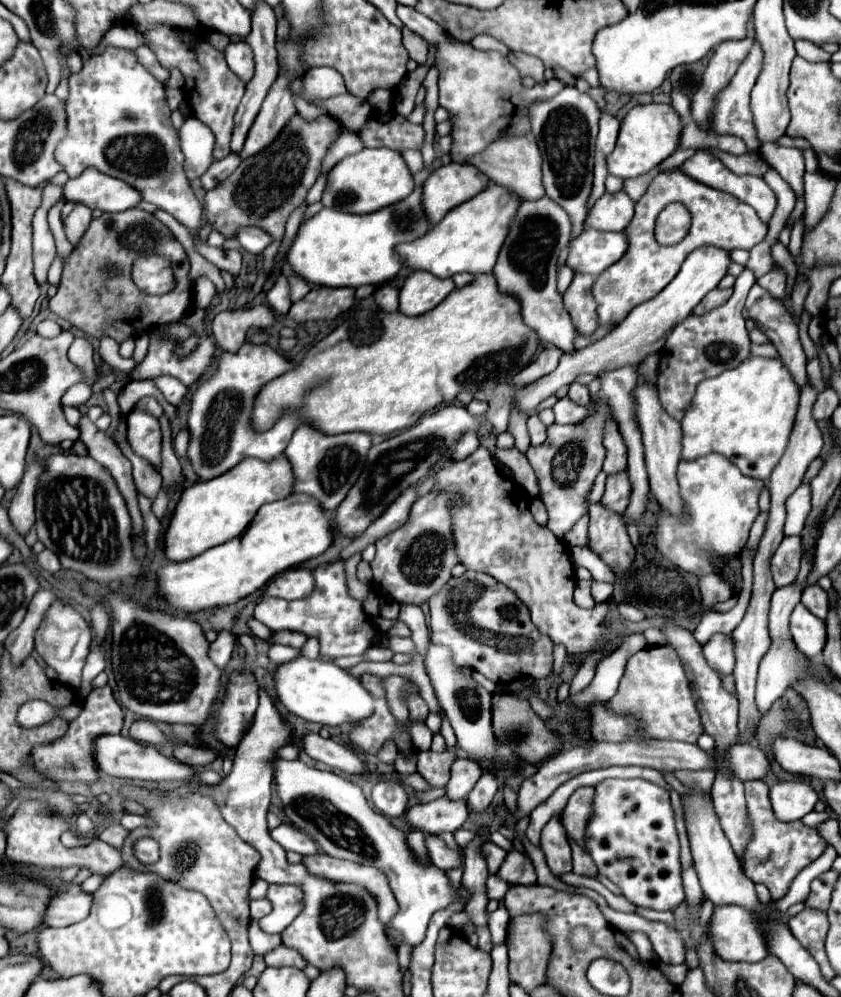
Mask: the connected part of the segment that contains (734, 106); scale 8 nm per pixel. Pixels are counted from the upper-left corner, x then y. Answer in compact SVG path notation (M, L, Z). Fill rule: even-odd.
M754 42L750 54L740 64L734 78L728 82L728 86L724 86L724 90L720 94L716 94L716 102L714 102L714 110L712 110L712 122L710 122L712 132L740 136L746 142L748 150L758 150L760 148L760 144L756 142L756 128L752 126L752 112L748 112L750 90L756 84L756 78L758 78L760 70L762 70L762 50L760 50L760 44Z

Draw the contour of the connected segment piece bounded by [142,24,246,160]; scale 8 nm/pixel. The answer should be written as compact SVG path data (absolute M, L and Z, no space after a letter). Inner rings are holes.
M168 24L150 26L142 34L148 40L158 62L166 70L178 68L182 72L182 76L184 76L182 92L186 92L186 102L192 110L192 116L198 118L200 122L204 122L214 132L214 138L216 138L214 160L224 158L224 154L230 152L230 138L232 138L232 130L234 130L234 112L236 112L236 106L240 104L240 98L244 96L246 84L240 82L240 78L236 78L236 74L228 68L228 64L224 62L224 54L218 48L214 48L212 44L208 44L202 36L196 36L196 42L192 42L188 38L188 34L184 34L180 28L168 26Z

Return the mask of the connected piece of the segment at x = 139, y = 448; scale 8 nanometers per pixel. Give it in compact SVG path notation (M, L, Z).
M132 410L126 416L128 424L128 442L132 450L150 460L156 468L160 466L160 444L162 444L162 434L158 428L158 420L152 418L152 414L144 414L144 410Z

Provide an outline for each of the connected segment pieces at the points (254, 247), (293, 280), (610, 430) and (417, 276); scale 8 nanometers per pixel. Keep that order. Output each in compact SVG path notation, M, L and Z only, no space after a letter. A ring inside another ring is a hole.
M246 226L246 228L240 228L236 232L236 240L240 242L240 246L252 254L260 254L270 242L272 238L260 230L260 228L252 228L252 226Z
M290 276L288 278L288 286L290 286L290 300L292 302L298 302L300 298L304 298L312 288L310 288L310 284L308 282L304 282L304 278L300 280L298 276Z
M610 416L608 422L606 422L606 428L604 428L604 446L608 450L606 454L606 460L604 460L604 472L608 476L612 474L620 474L620 470L626 470L626 462L628 462L628 456L626 456L626 444L618 432L618 426L614 422L614 418Z
M412 272L400 290L400 312L406 316L420 316L436 308L452 290L452 278L440 280L430 272Z

